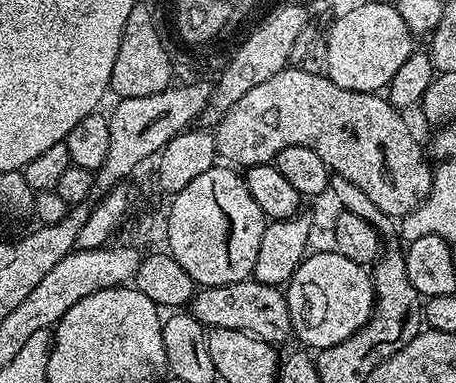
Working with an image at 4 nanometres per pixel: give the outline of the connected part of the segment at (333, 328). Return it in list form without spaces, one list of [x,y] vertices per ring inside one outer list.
[[[328,251],[328,253],[308,252],[297,267],[297,271],[285,286],[285,296],[291,319],[291,332],[294,340],[300,341],[300,346],[311,351],[328,349],[353,335],[371,317],[375,308],[375,282],[372,274],[353,259],[345,259],[345,255]]]

